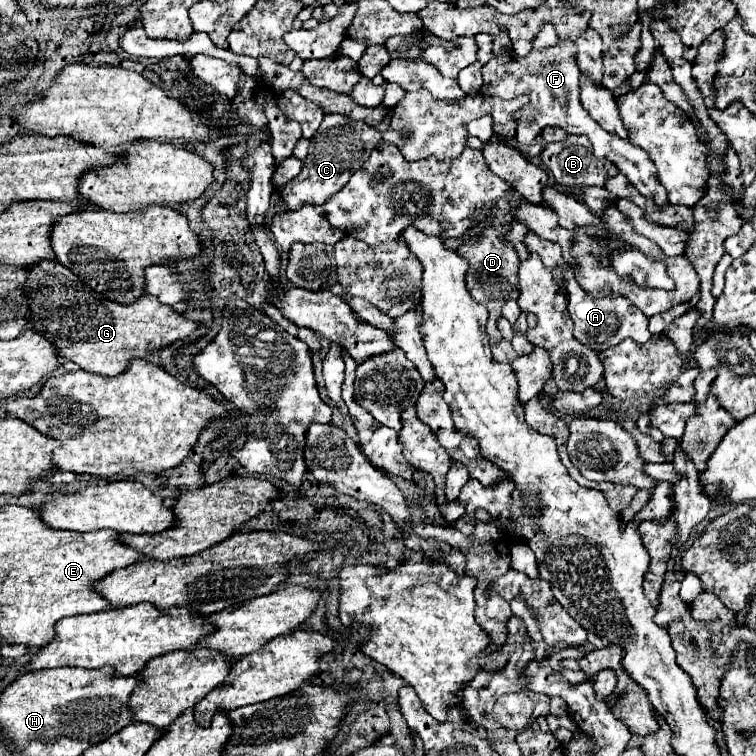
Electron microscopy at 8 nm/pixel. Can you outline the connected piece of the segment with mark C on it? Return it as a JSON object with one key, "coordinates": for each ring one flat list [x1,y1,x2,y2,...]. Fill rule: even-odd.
{"coordinates":[[326,115,318,133,310,139,310,151,304,159,304,169,288,185,282,187,280,197,288,209,300,209,302,205,322,205,328,197,338,193,348,179,352,169,360,169,370,157,372,149,382,141,382,133,366,125,364,121,354,121,344,115]]}

